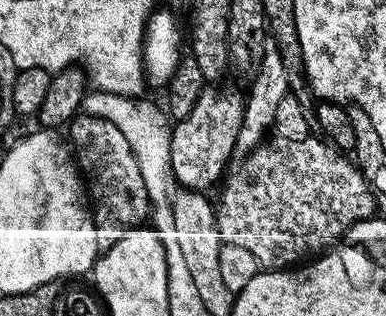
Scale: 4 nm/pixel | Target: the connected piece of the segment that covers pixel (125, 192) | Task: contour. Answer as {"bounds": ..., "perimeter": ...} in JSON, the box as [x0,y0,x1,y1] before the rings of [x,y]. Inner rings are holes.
{"bounds":[69,113,150,249],"perimeter":[[[79,113],[70,120],[69,146],[78,164],[78,170],[88,184],[88,195],[92,200],[92,214],[98,224],[98,246],[105,249],[116,245],[118,235],[123,231],[131,231],[133,227],[141,227],[147,222],[150,214],[150,198],[148,189],[144,189],[144,177],[140,175],[140,168],[128,140],[120,133],[120,129],[104,117]],[[106,231],[114,231],[106,235]]]}

